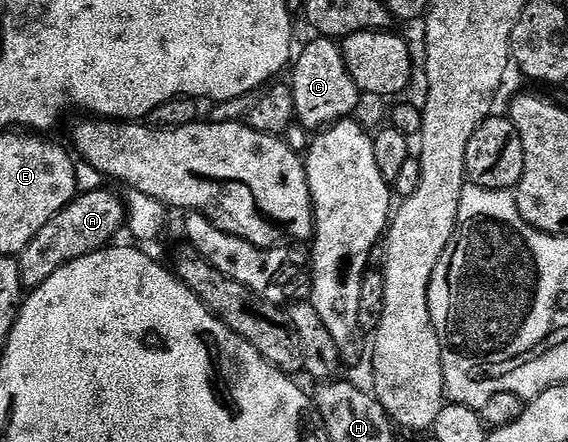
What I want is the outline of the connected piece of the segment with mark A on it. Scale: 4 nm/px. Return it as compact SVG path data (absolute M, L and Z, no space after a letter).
M90 190L79 193L17 255L20 268L20 280L27 291L40 288L48 276L52 276L68 262L95 254L97 250L109 247L115 241L118 229L123 229L126 220L126 204L121 197L117 198L110 190Z

